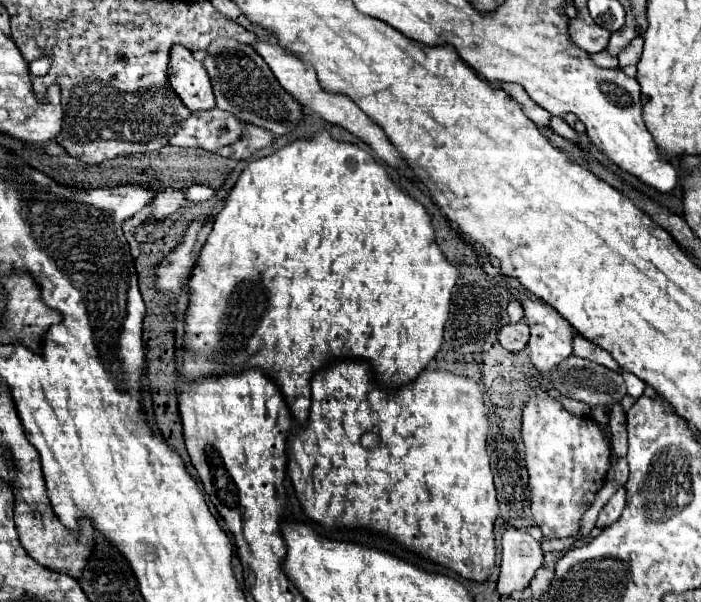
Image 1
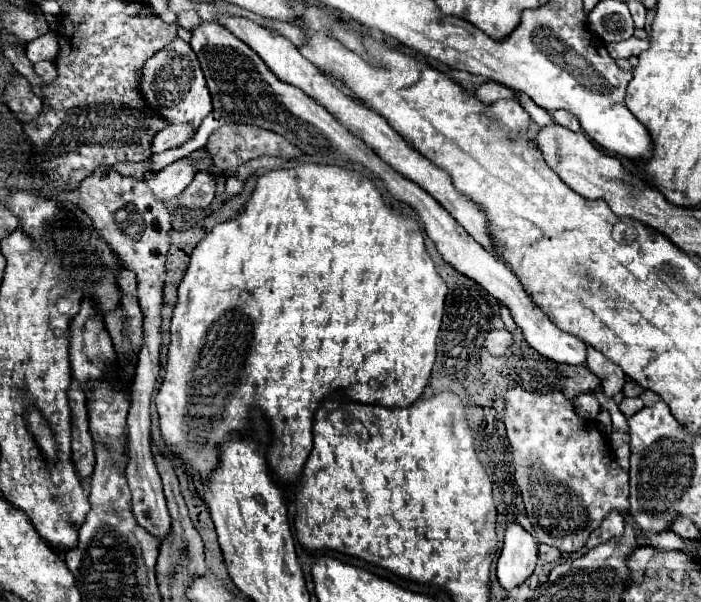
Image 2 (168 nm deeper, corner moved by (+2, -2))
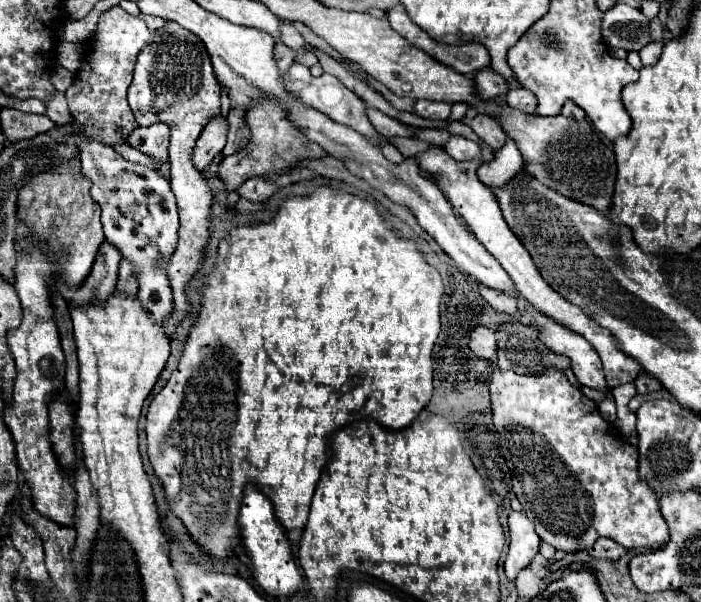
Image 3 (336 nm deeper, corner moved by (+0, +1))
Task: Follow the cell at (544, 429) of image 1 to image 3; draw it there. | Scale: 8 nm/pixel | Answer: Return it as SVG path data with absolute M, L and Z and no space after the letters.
M549 367L547 371L541 371L539 375L519 375L511 369L495 369L493 375L489 375L487 379L487 387L489 387L489 395L491 395L491 413L493 413L493 425L495 431L499 433L499 449L501 455L505 457L505 463L511 471L511 489L517 495L517 499L523 505L525 515L535 523L535 531L541 537L541 541L553 545L557 551L585 551L589 549L599 537L611 537L613 541L621 543L623 547L663 547L669 541L669 531L665 529L665 519L661 515L659 503L657 503L657 495L651 491L651 487L647 487L647 483L643 483L639 479L639 453L637 447L631 445L627 439L623 439L619 435L619 429L613 423L607 423L599 411L597 411L597 403L587 399L577 387L573 387L565 373L559 371L557 367Z

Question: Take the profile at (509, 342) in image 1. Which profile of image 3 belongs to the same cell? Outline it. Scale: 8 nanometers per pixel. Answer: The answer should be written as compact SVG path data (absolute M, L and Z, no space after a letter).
M475 327L469 333L469 349L481 359L495 361L495 351L497 351L495 331L487 329L487 327Z

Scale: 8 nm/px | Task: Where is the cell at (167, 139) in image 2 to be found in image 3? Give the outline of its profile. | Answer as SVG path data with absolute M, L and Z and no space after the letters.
M155 123L151 127L137 127L135 131L131 131L131 135L127 135L127 143L131 143L131 147L149 155L157 163L168 161L169 140L170 128L165 123Z

